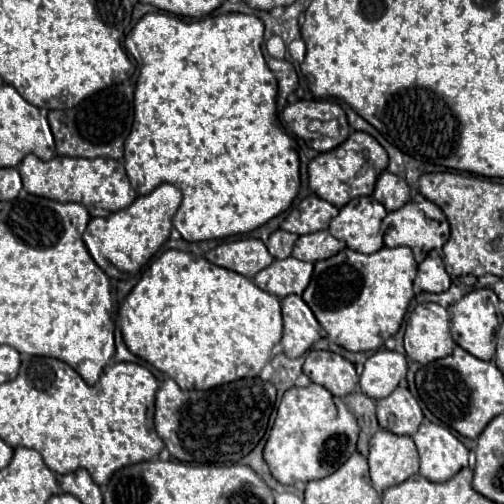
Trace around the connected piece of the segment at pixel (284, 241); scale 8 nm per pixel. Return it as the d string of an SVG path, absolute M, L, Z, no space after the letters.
M276 229L276 231L270 235L266 247L268 247L268 251L270 251L272 257L276 257L276 259L286 259L286 257L292 255L292 247L294 247L294 241L296 241L296 239L298 239L296 233L288 233L288 231Z

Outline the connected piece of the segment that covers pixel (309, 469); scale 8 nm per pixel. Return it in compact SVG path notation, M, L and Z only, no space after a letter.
M316 383L302 389L292 387L280 401L276 421L264 447L264 461L268 463L272 477L280 483L306 483L334 473L356 451L356 439L358 423L354 415L328 389Z

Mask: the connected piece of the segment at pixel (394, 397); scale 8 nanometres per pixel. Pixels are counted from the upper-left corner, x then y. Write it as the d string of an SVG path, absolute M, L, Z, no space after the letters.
M396 387L388 397L376 401L376 415L382 429L394 435L414 435L422 423L422 409L406 387Z

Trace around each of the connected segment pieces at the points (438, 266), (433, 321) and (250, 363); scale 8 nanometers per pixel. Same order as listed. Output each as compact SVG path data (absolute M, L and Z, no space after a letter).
M430 251L428 257L418 265L416 287L428 293L444 293L452 285L450 275L444 269L442 257L438 251Z
M438 303L418 305L408 317L404 347L406 355L422 365L448 357L454 349L448 311Z
M168 249L164 251L158 259L154 259L150 263L150 267L144 271L142 279L136 283L136 287L130 291L130 295L126 297L126 301L122 303L120 311L118 311L118 325L120 325L120 331L122 331L122 337L124 337L124 343L126 347L136 355L136 357L142 357L146 359L150 365L154 365L158 371L166 373L168 377L172 377L180 389L212 389L212 387L218 387L218 385L224 385L224 383L230 383L230 381L236 381L236 379L244 379L244 377L256 377L260 373L260 369L270 361L270 351L272 347L280 341L282 337L282 315L280 315L280 301L258 289L250 279L246 279L244 275L240 273L234 273L234 271L228 271L224 267L218 267L218 265L212 265L208 263L206 259L202 257L194 257L190 253L184 253L184 251L176 251L176 249Z

